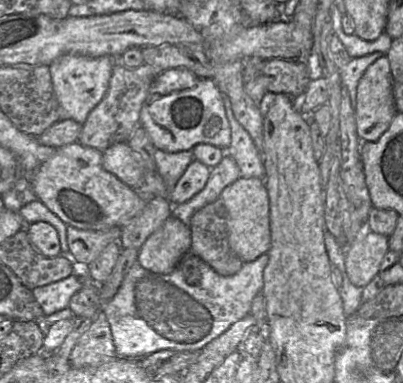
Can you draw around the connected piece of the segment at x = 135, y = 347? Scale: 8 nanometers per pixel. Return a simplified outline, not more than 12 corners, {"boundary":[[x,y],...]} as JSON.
{"boundary":[[266,252],[186,281],[136,260],[102,307],[118,357],[201,351],[250,313]]}

